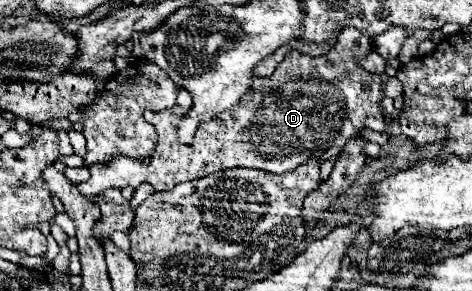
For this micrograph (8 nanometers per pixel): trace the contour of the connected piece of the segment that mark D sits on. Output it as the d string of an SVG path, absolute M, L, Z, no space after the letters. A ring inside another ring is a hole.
M344 28L336 46L324 56L308 56L292 50L276 66L270 78L256 78L248 94L224 114L208 122L200 122L194 136L194 144L176 142L176 124L182 120L182 108L172 106L160 112L146 112L160 135L156 152L148 162L132 160L130 156L114 156L110 162L92 164L92 176L86 182L76 184L82 196L98 196L108 188L136 188L142 182L154 186L154 190L172 190L180 182L196 180L218 170L248 166L260 168L272 174L290 172L300 164L306 164L312 156L322 156L328 148L342 148L346 144L344 132L360 132L362 128L386 130L386 120L380 108L384 98L384 84L380 74L364 70L358 60L372 52L370 36L364 36L356 28ZM332 100L340 100L344 110L336 108Z

